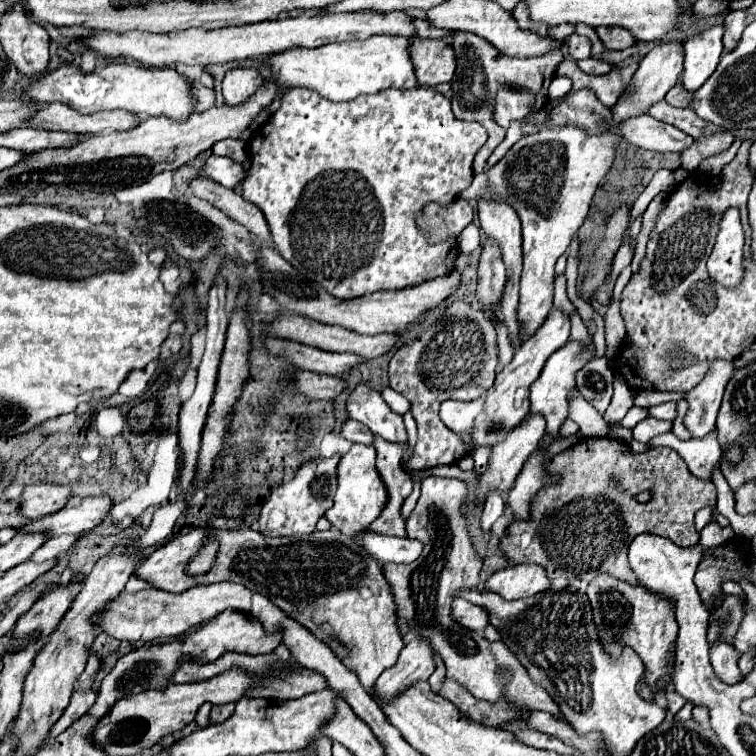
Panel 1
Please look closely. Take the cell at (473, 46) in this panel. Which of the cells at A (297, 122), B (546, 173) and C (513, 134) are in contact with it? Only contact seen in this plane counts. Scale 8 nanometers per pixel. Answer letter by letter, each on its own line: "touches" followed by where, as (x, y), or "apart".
A: touches (473, 121)
B: touches (481, 172)
C: touches (495, 148)

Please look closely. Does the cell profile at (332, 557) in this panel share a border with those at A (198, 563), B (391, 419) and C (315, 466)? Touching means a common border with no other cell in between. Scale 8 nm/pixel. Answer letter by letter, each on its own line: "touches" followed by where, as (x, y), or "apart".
A: touches (198, 553)
B: apart
C: touches (275, 536)

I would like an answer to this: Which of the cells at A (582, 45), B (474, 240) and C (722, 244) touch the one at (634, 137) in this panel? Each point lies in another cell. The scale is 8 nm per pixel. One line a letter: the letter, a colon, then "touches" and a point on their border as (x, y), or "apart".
A: apart
B: apart
C: apart

